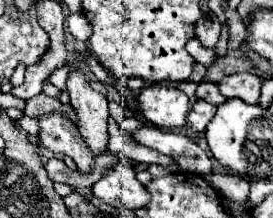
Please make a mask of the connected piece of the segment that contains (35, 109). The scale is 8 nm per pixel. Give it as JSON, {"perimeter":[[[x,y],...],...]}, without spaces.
{"perimeter":[[[45,93],[35,95],[33,99],[27,101],[25,107],[25,115],[27,117],[39,117],[43,113],[57,113],[57,115],[65,115],[67,119],[71,119],[77,125],[77,117],[75,117],[75,109],[71,109],[71,105],[63,105],[59,99],[55,97],[47,97]]]}

